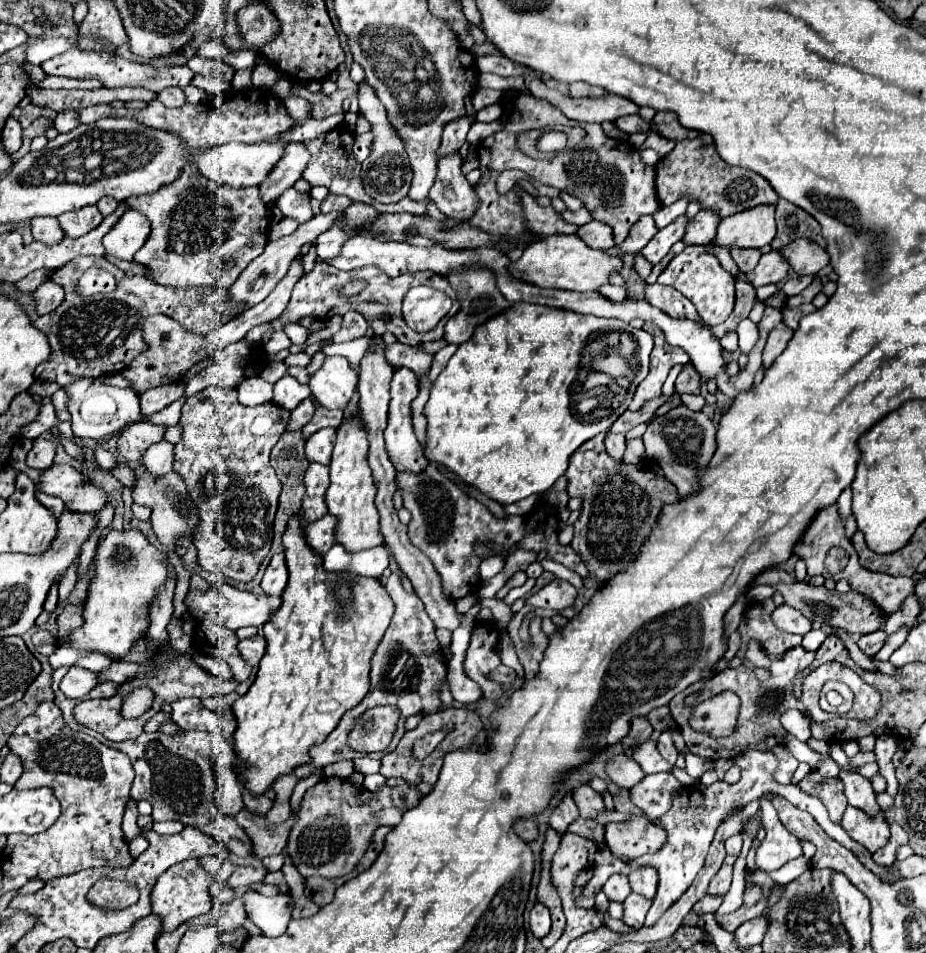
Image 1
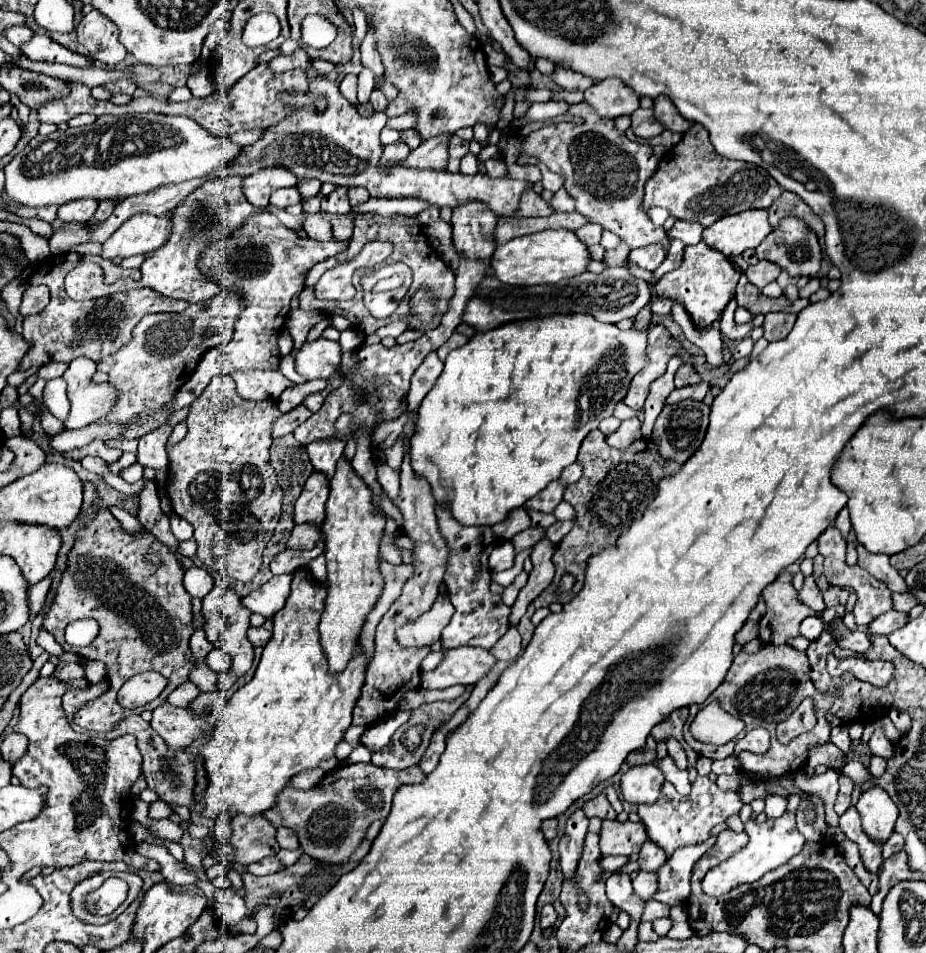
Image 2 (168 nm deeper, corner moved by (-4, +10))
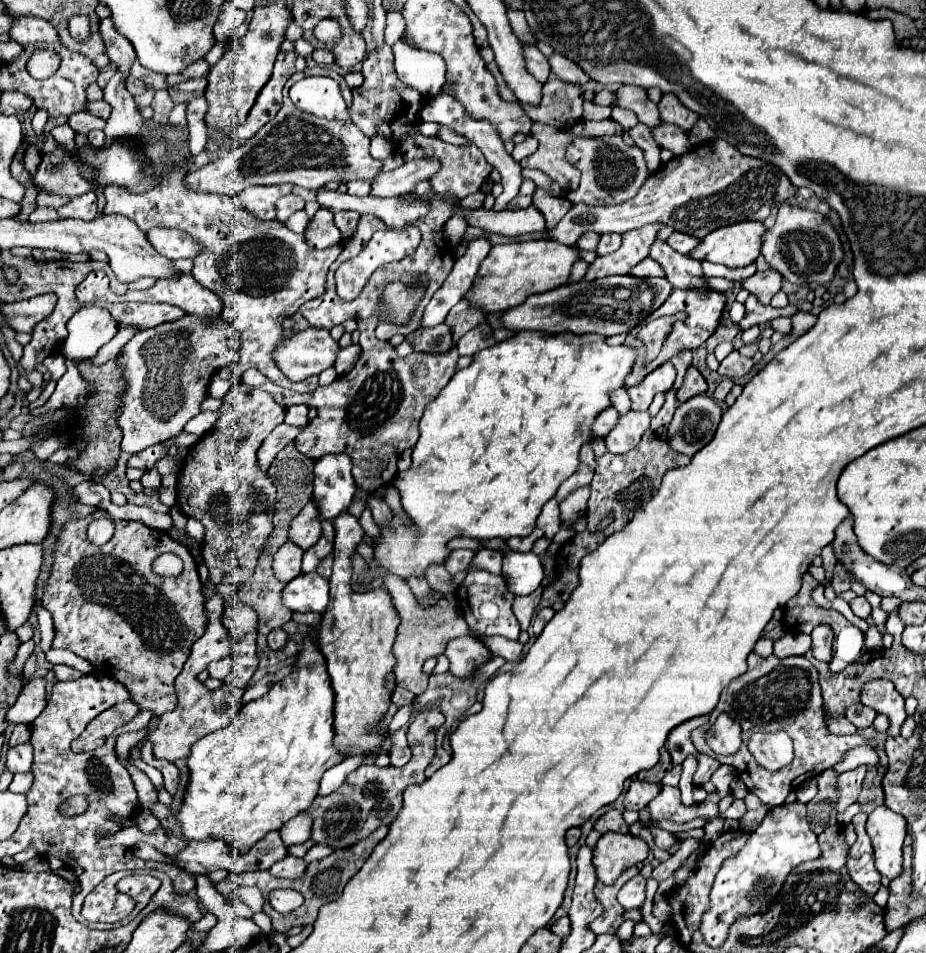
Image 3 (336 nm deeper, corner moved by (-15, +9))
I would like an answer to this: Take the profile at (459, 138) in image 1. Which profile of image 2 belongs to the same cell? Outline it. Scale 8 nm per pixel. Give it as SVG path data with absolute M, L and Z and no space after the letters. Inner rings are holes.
M441 134L437 138L429 138L421 142L421 146L411 150L411 154L407 156L407 160L403 160L403 164L409 168L433 168L433 170L445 168L449 158L447 152L451 138L453 134Z

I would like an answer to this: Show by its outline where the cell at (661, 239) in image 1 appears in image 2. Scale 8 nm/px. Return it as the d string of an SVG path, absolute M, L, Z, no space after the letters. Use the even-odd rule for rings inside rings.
M653 244L649 248L635 248L631 250L629 254L629 260L635 262L639 268L645 268L645 270L655 270L665 258L665 248L661 248L661 244Z

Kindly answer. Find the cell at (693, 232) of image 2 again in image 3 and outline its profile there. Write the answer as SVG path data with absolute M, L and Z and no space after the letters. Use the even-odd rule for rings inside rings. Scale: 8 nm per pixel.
M676 231L666 241L668 241L668 245L672 245L672 249L676 249L678 253L684 253L684 255L690 253L700 243L700 239L684 235L684 233L676 233Z

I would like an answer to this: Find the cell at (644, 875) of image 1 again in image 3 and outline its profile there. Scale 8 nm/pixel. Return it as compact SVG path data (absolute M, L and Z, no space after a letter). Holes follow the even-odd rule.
M650 825L650 833L654 837L654 843L660 847L660 849L670 849L674 843L676 843L676 837L656 825Z

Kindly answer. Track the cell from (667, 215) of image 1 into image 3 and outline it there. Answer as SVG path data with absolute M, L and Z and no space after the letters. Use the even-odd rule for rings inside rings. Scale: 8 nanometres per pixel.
M646 225L622 235L622 245L610 255L596 257L584 275L586 281L610 277L610 275L628 275L630 269L650 255L650 245L656 239L656 233L662 225Z

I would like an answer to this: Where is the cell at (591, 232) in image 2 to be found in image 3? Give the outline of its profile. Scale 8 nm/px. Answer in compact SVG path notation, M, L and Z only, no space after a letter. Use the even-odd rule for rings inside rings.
M584 233L584 235L580 235L580 239L576 241L576 245L578 245L580 249L594 251L596 245L598 245L598 241L600 241L600 235L596 235L596 233Z

